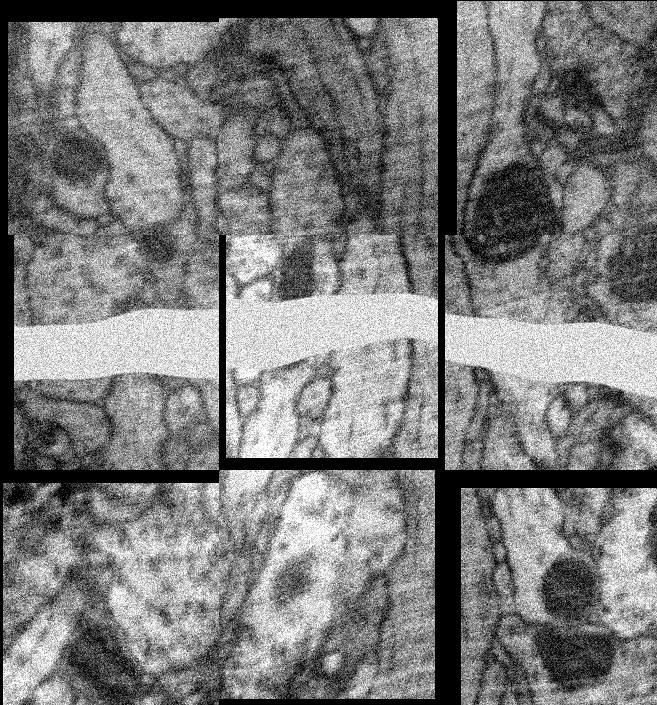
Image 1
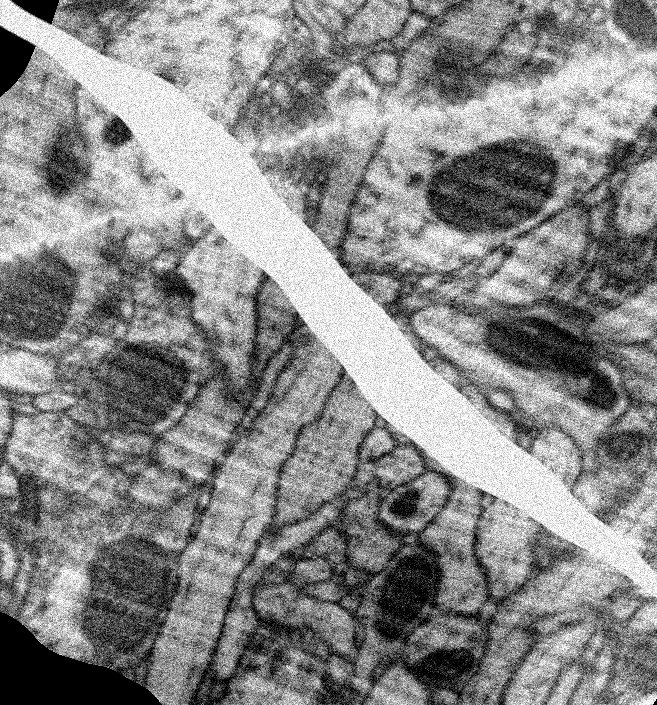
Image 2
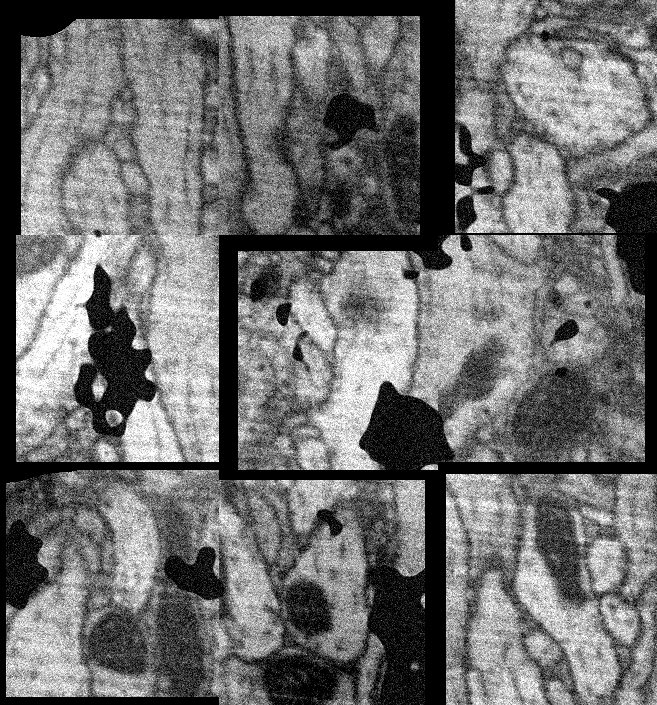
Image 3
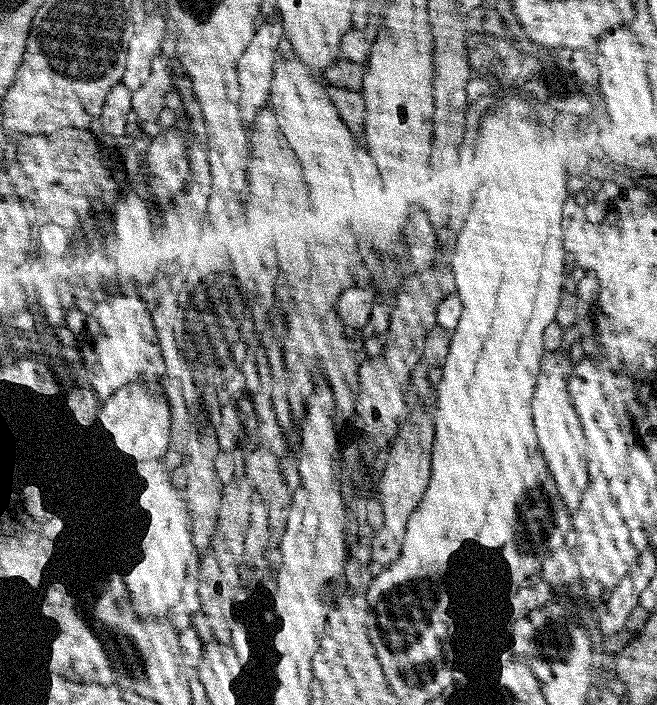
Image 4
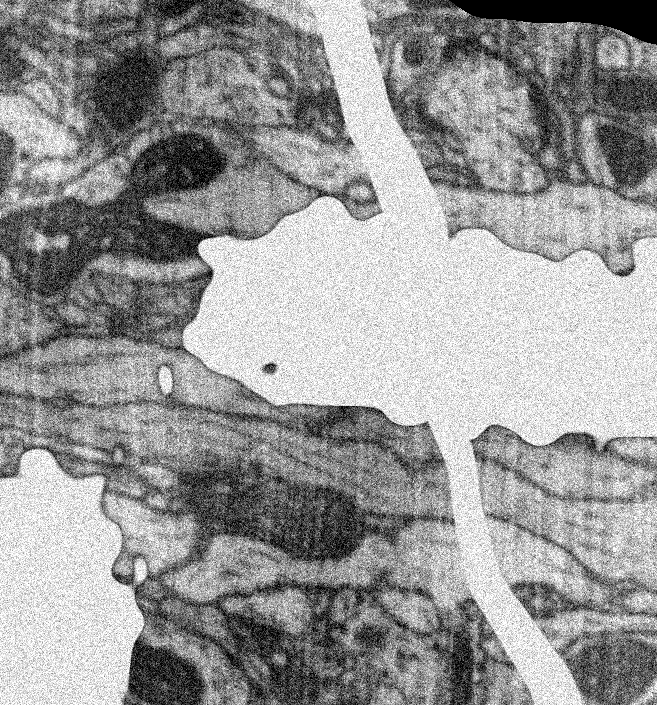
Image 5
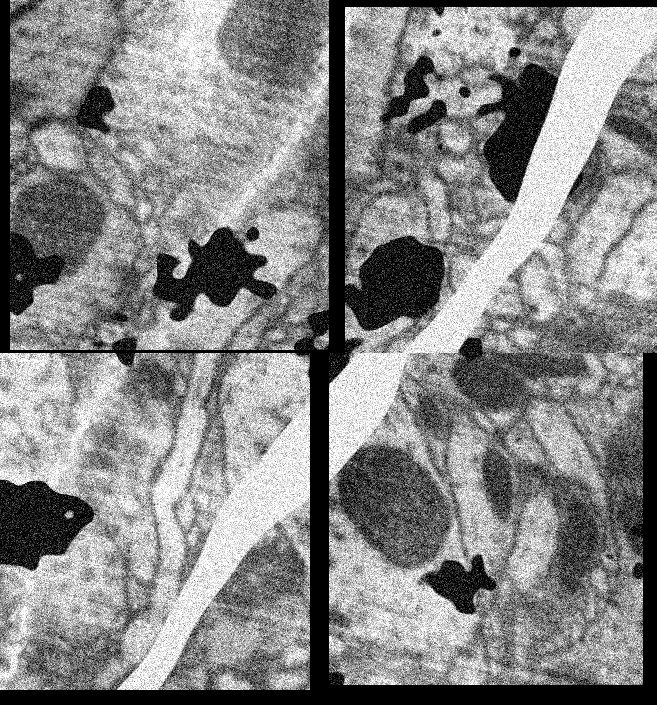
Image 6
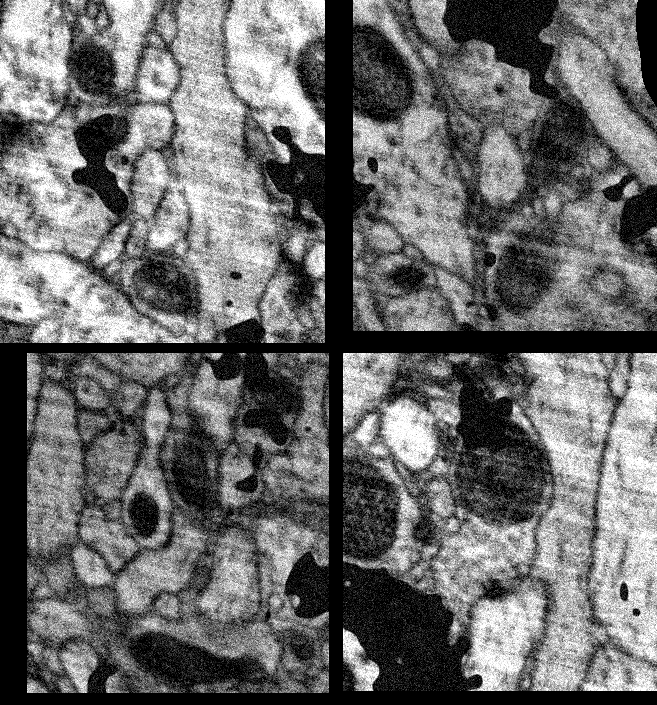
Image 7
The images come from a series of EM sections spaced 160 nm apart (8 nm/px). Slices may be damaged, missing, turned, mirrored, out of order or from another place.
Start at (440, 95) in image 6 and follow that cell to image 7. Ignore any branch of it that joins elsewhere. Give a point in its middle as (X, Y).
(148, 357)

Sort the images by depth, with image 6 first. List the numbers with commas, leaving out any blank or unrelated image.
6, 2, 7, 1, 3, 5, 4

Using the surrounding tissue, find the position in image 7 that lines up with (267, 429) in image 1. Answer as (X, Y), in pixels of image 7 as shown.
(82, 647)

